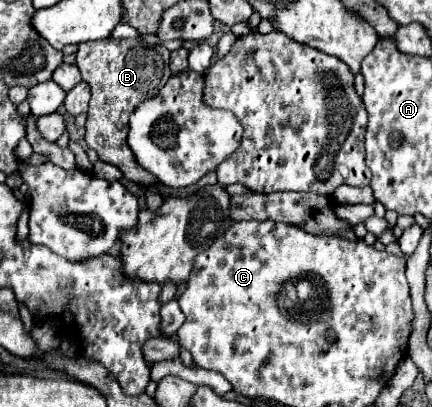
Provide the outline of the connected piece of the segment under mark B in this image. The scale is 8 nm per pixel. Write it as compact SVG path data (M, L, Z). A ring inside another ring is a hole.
M108 38L102 42L84 42L78 46L76 54L76 66L82 72L82 80L88 82L92 88L84 140L92 150L98 152L100 160L114 164L122 172L124 180L136 182L140 186L150 186L156 184L158 180L148 170L142 170L136 164L136 158L126 144L128 116L134 112L134 108L140 102L156 96L158 90L168 82L168 78L172 76L168 64L170 64L170 50L166 46L160 44L148 46L138 40ZM118 122L122 122L124 126L118 128Z

